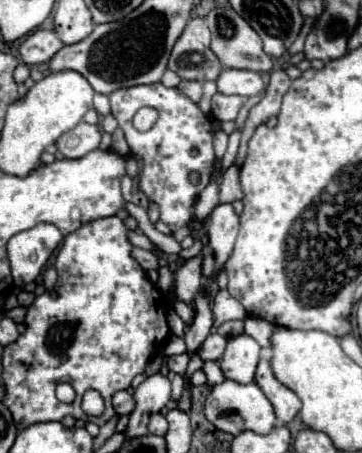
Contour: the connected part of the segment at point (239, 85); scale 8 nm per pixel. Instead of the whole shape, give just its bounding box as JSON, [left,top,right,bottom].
[217,69,265,97]

